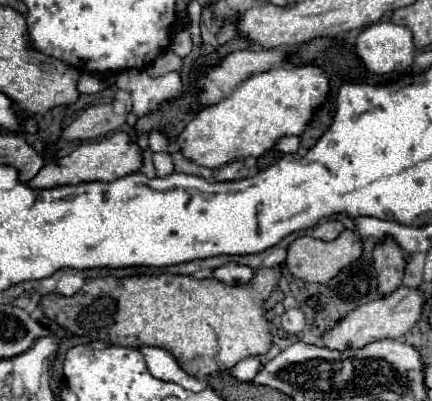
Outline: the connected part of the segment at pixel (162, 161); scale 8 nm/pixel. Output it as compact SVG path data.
M156 153L152 155L154 159L154 167L156 167L156 173L162 177L162 175L170 175L174 171L174 165L172 165L172 159L168 153Z

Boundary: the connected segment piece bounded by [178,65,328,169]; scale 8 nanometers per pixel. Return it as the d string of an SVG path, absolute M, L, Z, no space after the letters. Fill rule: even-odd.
M280 65L246 79L230 97L202 109L178 135L180 153L208 169L234 159L260 157L284 135L302 135L318 105L326 101L328 77L314 65Z

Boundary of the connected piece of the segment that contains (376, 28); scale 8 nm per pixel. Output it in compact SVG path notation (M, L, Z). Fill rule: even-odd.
M390 21L366 27L356 39L356 53L370 73L402 73L414 61L412 31Z

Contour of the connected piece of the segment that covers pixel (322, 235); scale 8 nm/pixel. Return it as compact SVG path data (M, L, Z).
M326 221L326 223L318 225L318 227L314 227L312 237L322 239L322 241L332 241L332 239L336 239L342 231L344 231L344 225L342 225L340 221Z

